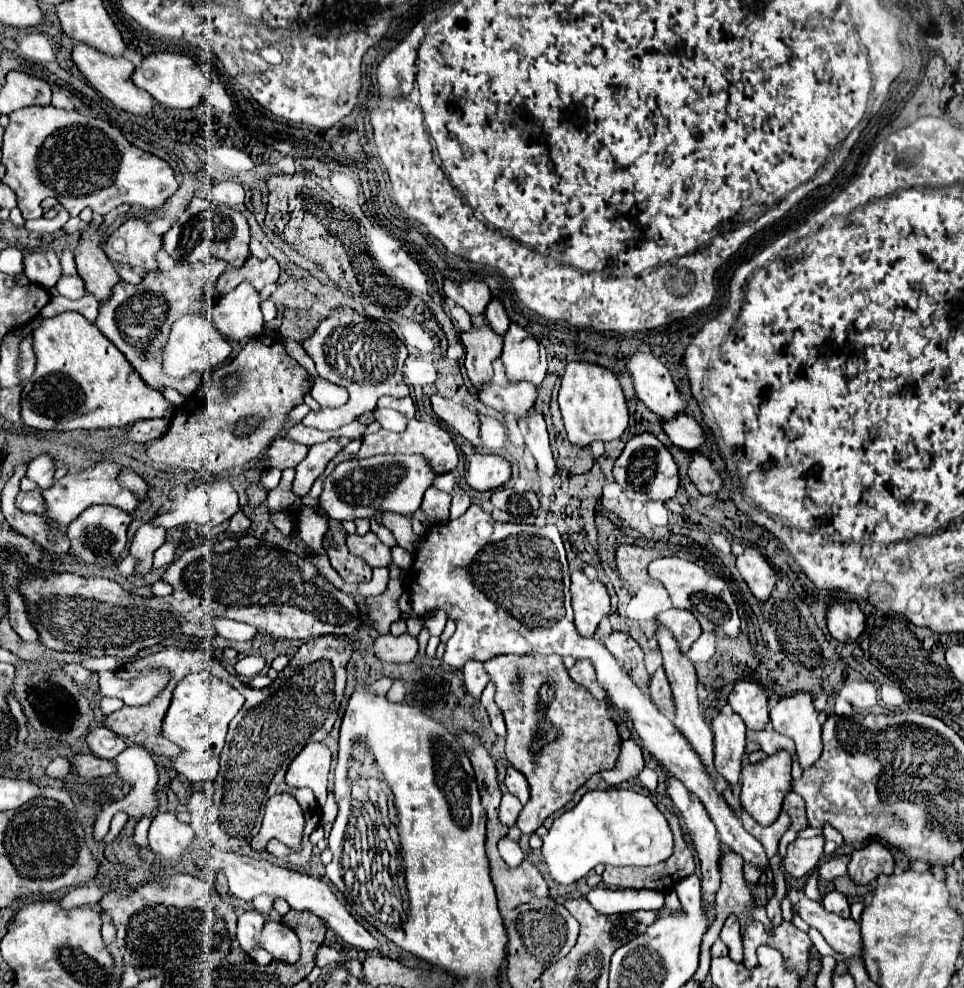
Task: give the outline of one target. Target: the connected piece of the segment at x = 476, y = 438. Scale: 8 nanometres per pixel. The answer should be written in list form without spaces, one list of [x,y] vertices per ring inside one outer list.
[[[434,394],[430,400],[432,400],[432,410],[436,412],[436,416],[440,420],[444,420],[450,428],[454,428],[460,436],[464,436],[474,446],[482,446],[482,440],[480,440],[480,434],[478,434],[480,418],[478,418],[476,412],[472,412],[464,404],[442,398],[438,394]]]

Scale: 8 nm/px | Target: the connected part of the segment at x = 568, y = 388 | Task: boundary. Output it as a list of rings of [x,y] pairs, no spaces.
[[[568,362],[562,376],[558,402],[568,440],[576,446],[588,446],[594,440],[608,442],[620,438],[628,428],[628,404],[620,380],[604,366],[590,362]]]

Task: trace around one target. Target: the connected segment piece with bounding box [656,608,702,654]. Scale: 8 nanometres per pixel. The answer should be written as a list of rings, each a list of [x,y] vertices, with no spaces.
[[[666,610],[662,614],[658,614],[656,618],[660,624],[664,624],[666,628],[670,628],[670,632],[674,634],[674,638],[678,640],[678,646],[682,648],[682,652],[686,654],[690,650],[690,646],[698,640],[698,636],[702,634],[700,622],[694,618],[692,612],[686,610]]]

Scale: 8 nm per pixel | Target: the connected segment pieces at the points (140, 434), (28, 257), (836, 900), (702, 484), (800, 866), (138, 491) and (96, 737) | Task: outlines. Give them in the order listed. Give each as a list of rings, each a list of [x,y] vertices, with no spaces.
[[[150,418],[139,420],[128,430],[128,440],[138,443],[149,443],[158,440],[168,428],[168,420],[164,418]]]
[[[48,250],[48,254],[46,252],[24,254],[24,272],[30,278],[30,282],[36,282],[46,290],[52,288],[60,278],[58,254],[54,250]]]
[[[832,890],[828,892],[824,898],[822,898],[822,906],[828,910],[828,912],[834,912],[842,918],[848,918],[850,916],[850,904],[848,904],[848,898],[846,894],[838,892],[838,890]]]
[[[700,452],[694,454],[692,464],[688,468],[688,476],[702,494],[720,494],[720,490],[724,488],[724,474],[716,470],[710,458]]]
[[[814,836],[814,838],[796,838],[790,846],[788,846],[788,854],[784,860],[784,868],[790,876],[794,878],[802,878],[808,872],[812,872],[818,864],[820,858],[824,856],[824,836]]]
[[[122,468],[122,474],[120,474],[120,480],[122,480],[122,486],[126,486],[126,488],[130,488],[140,500],[146,496],[146,492],[148,492],[148,486],[146,486],[146,482],[136,474],[136,472],[130,472],[130,470],[126,470],[126,468]]]
[[[106,726],[92,728],[90,734],[86,736],[86,742],[94,756],[106,758],[106,760],[112,760],[126,748],[126,742],[120,736],[116,736],[112,730],[108,730]]]

